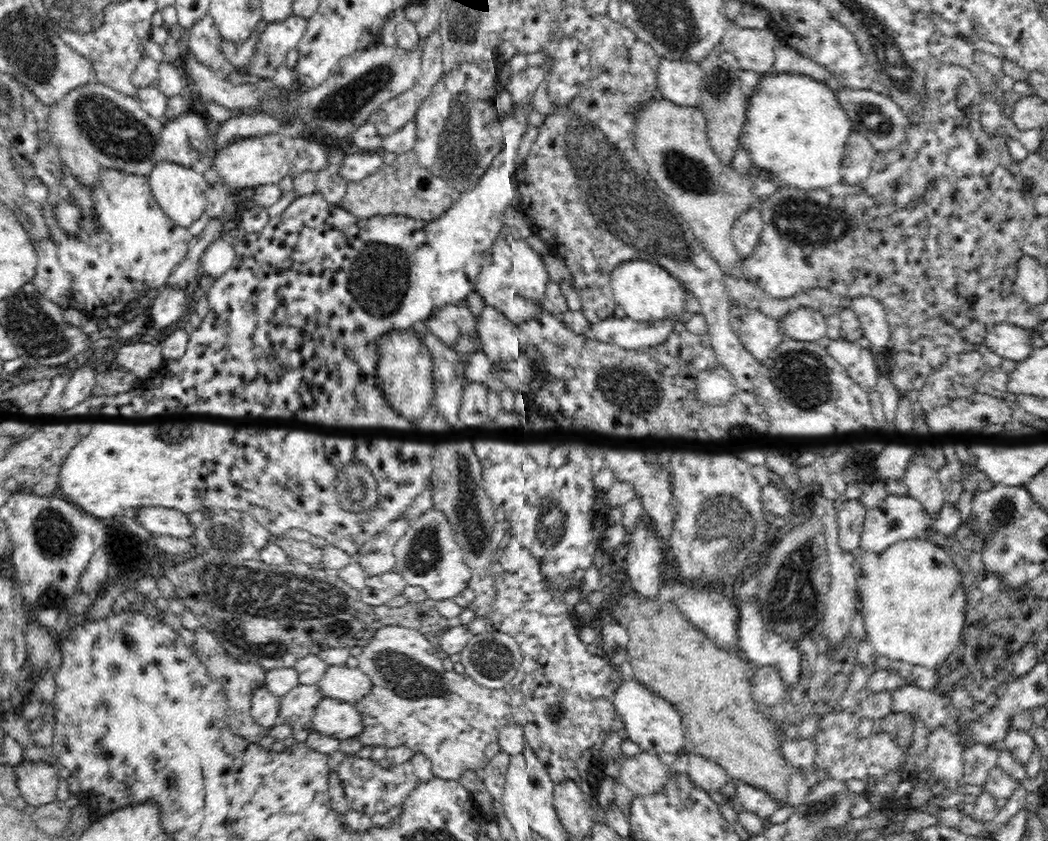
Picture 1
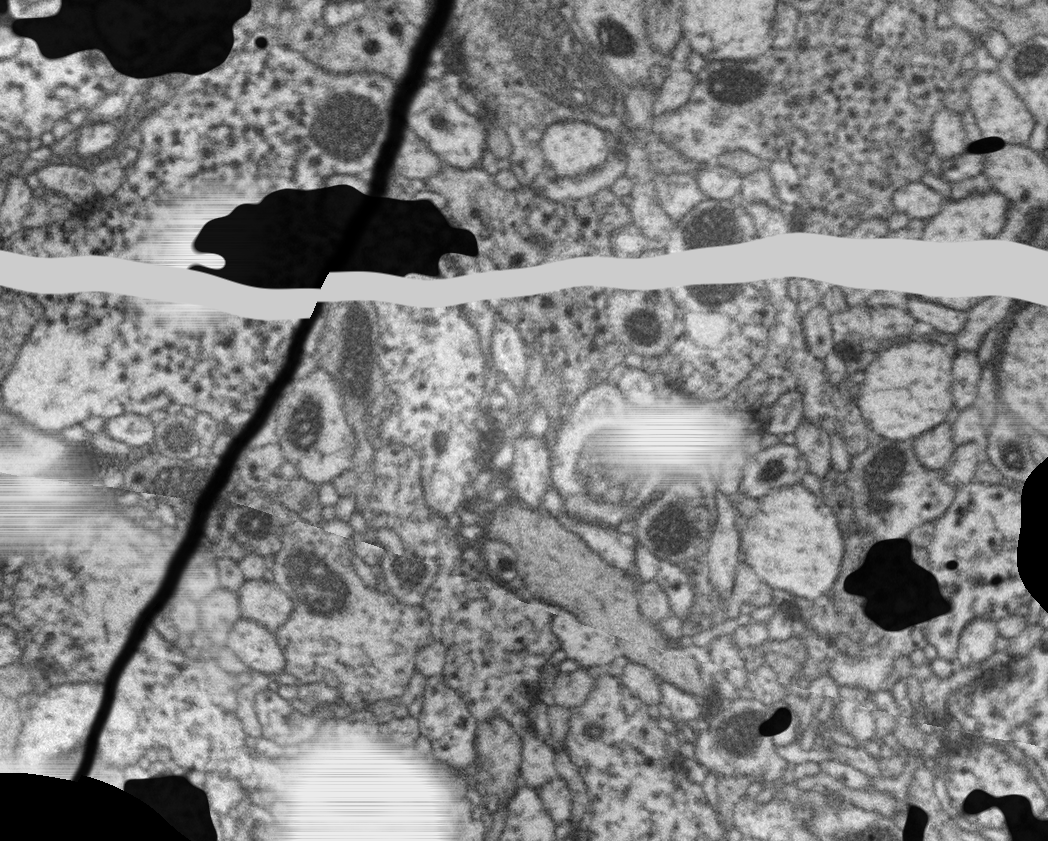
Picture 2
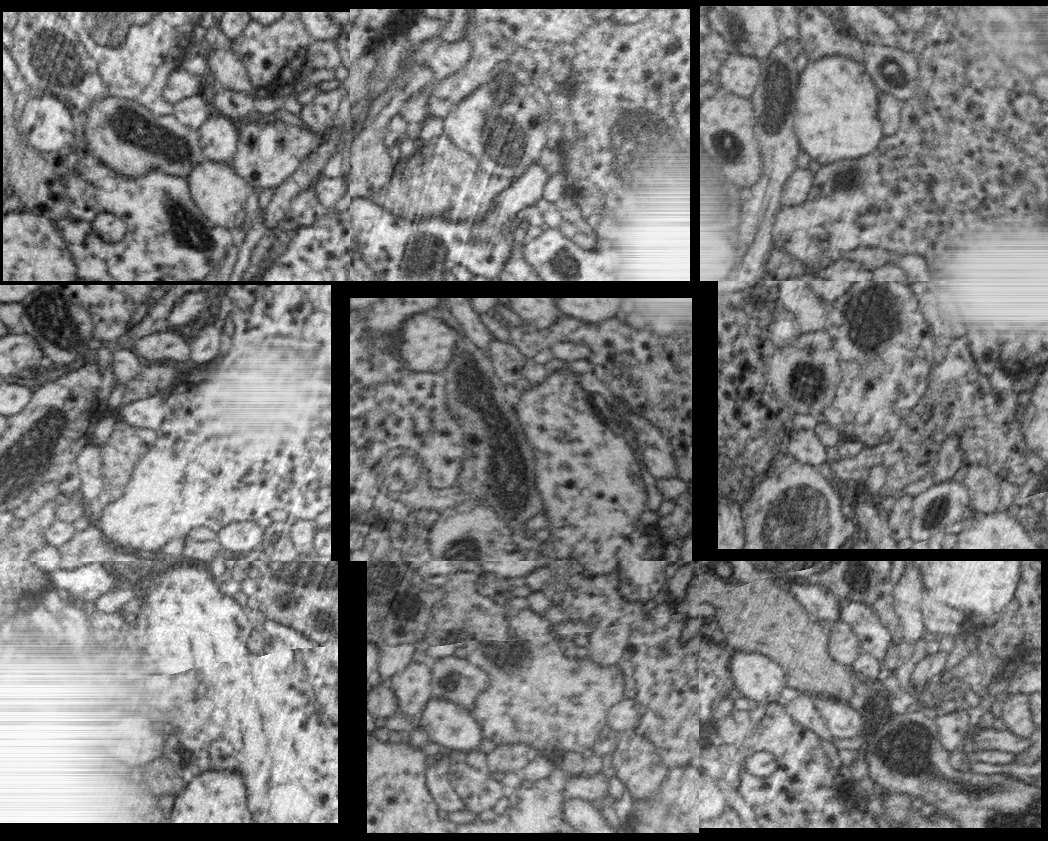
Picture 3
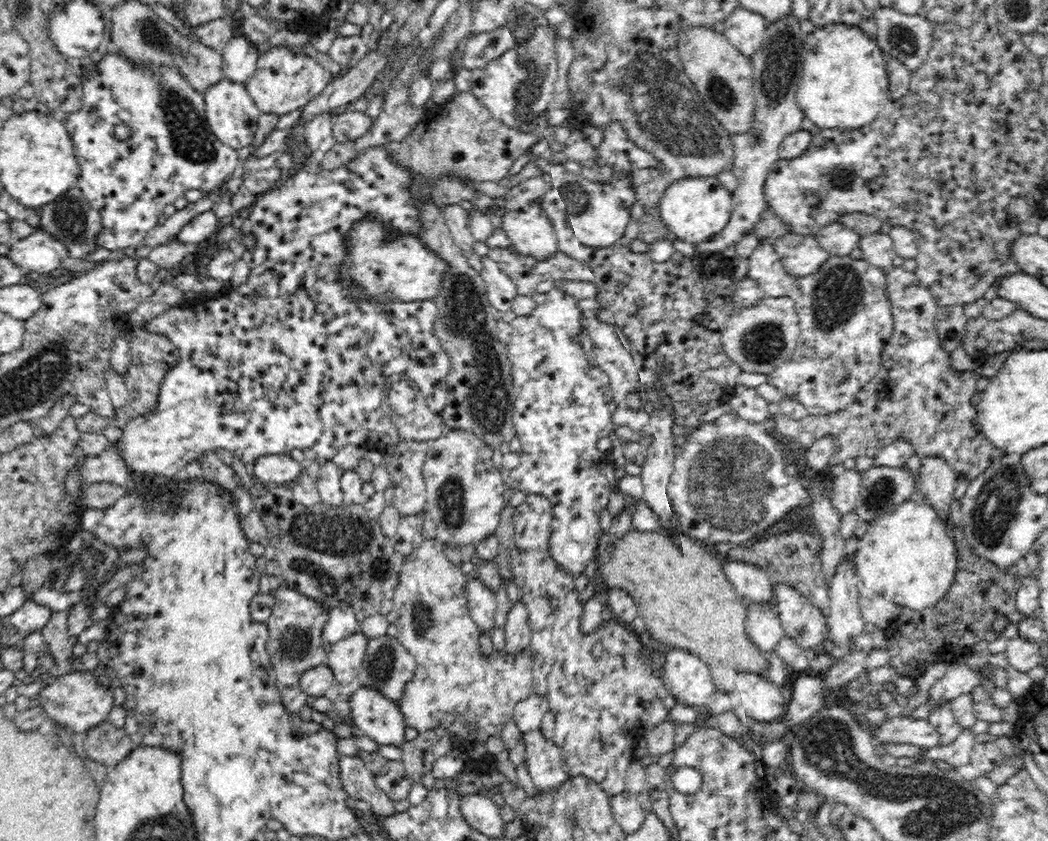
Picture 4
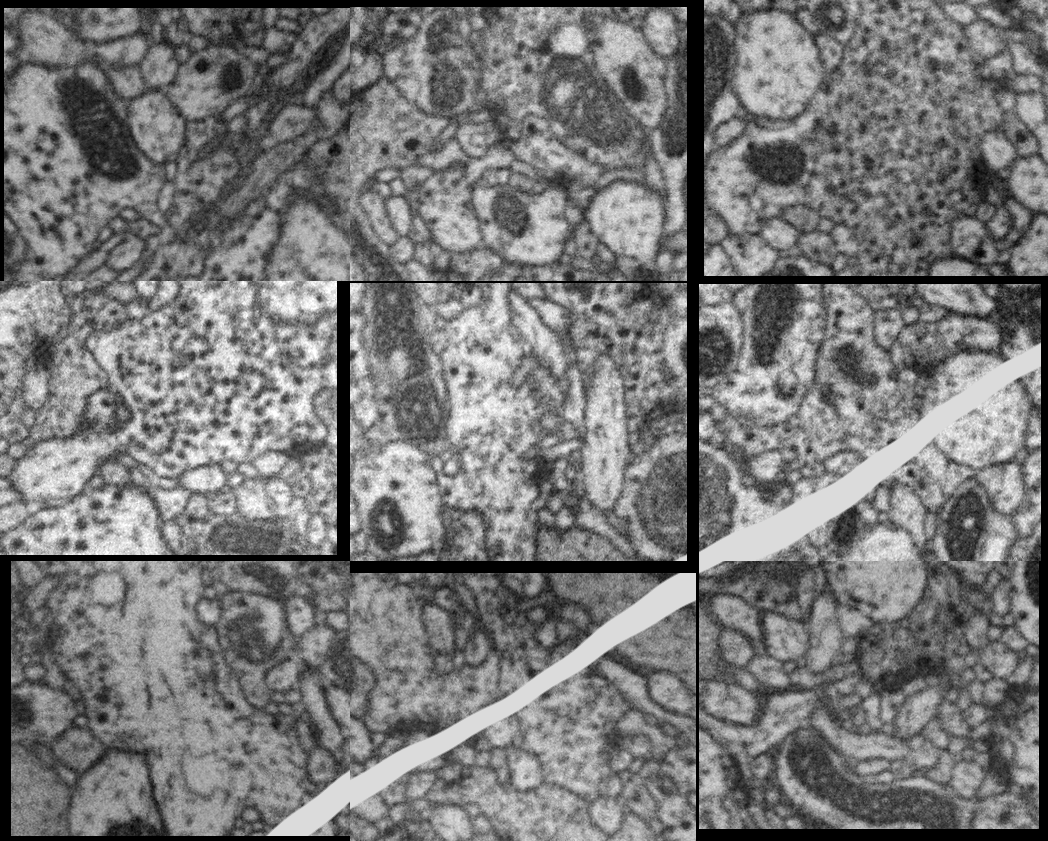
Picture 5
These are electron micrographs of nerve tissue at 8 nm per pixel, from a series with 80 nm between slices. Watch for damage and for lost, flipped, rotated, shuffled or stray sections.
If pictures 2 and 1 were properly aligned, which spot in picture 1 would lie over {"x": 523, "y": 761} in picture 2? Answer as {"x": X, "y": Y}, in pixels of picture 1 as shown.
{"x": 595, "y": 838}

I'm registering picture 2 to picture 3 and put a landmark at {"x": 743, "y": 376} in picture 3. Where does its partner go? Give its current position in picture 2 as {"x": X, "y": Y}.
{"x": 581, "y": 308}

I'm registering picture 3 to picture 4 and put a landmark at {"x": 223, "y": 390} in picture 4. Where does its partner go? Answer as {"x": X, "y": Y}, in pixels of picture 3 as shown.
{"x": 202, "y": 467}

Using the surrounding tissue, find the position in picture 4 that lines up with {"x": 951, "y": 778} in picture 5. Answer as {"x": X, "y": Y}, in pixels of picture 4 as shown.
{"x": 971, "y": 759}

